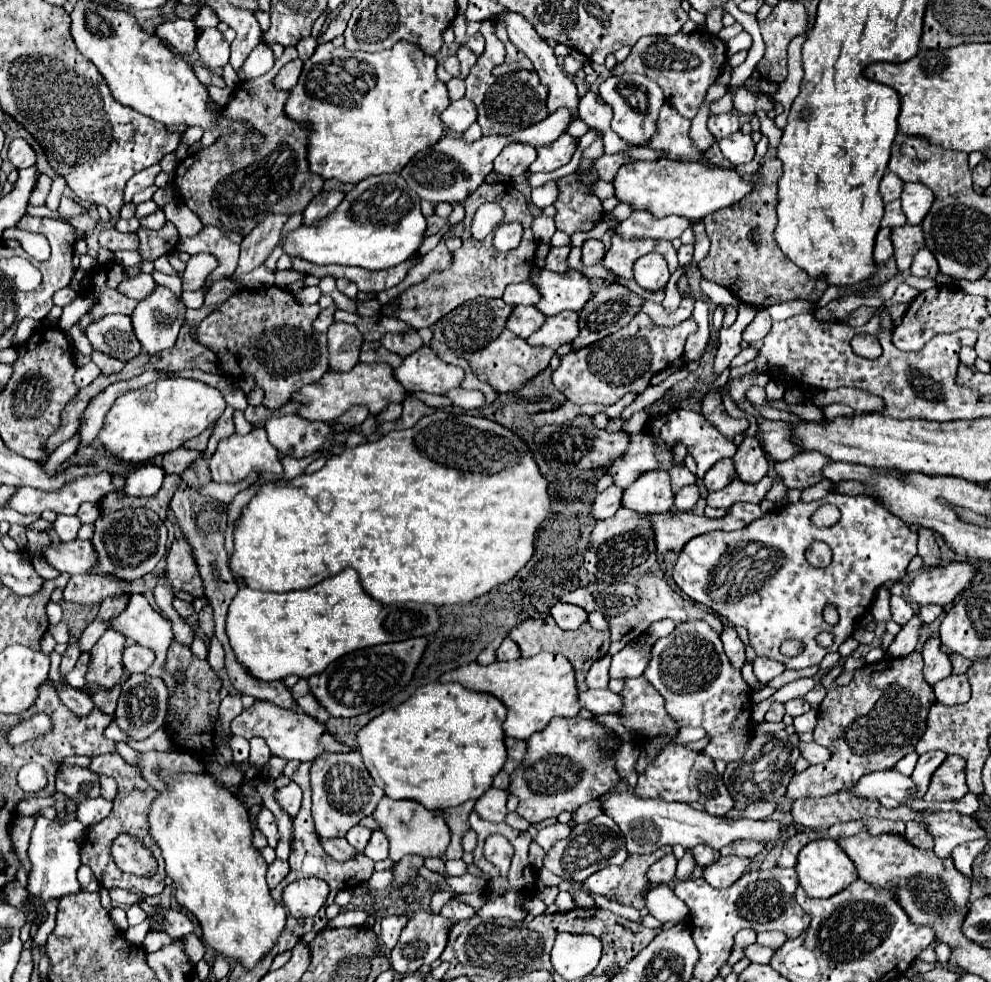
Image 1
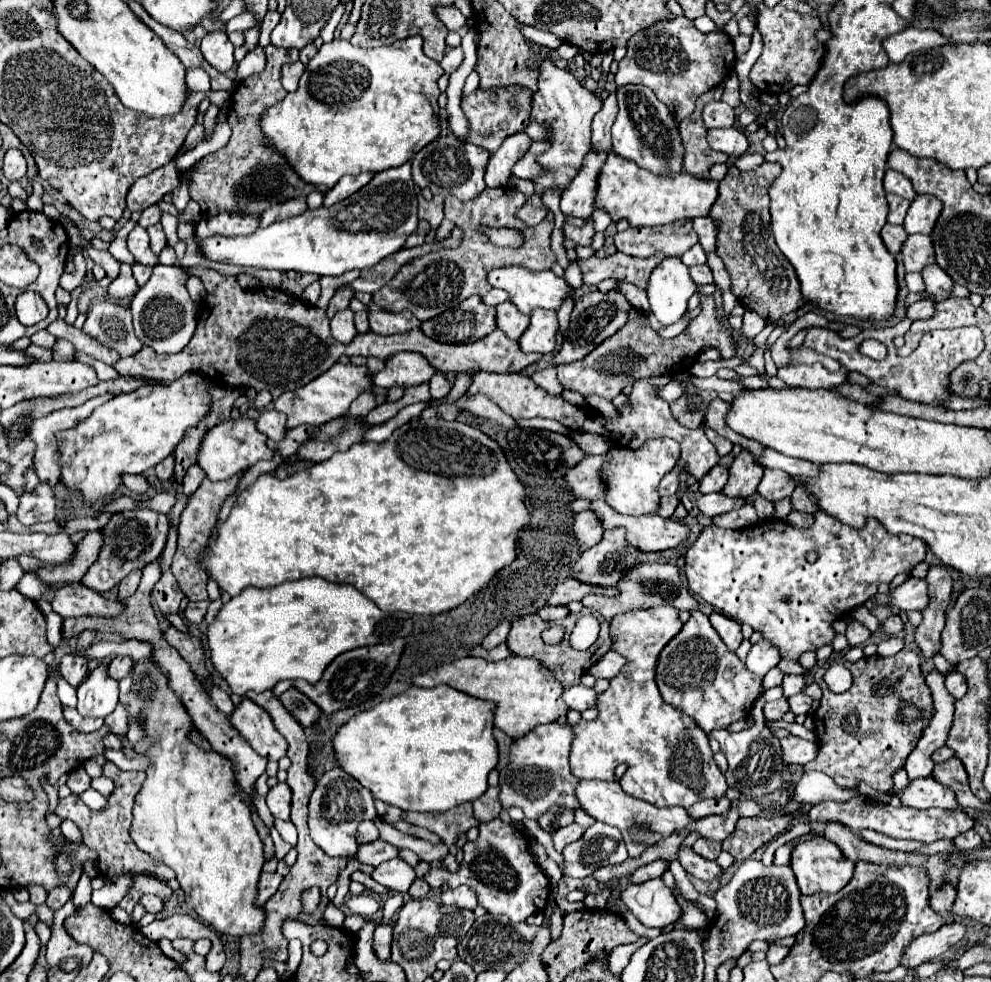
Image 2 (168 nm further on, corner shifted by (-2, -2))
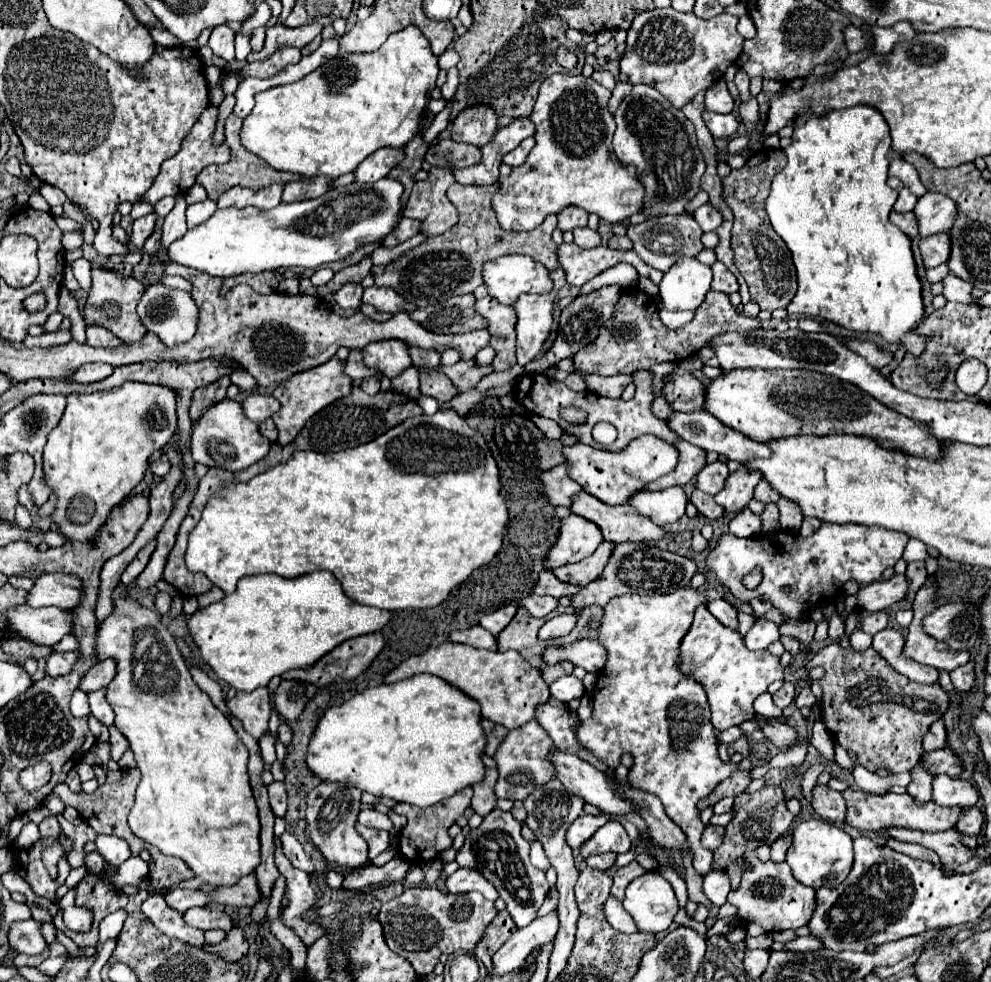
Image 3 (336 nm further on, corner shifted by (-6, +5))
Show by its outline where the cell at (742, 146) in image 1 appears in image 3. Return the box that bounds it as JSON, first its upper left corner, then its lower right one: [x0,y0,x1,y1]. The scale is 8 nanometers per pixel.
[703,112,739,138]

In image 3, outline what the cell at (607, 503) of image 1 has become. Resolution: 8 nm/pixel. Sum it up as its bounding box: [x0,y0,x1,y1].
[543,514,603,570]

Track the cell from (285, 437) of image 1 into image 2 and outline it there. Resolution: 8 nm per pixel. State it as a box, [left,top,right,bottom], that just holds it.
[257,407,287,441]

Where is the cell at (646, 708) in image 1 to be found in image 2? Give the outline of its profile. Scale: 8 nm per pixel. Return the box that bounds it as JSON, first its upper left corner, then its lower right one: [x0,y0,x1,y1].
[571,607,727,807]

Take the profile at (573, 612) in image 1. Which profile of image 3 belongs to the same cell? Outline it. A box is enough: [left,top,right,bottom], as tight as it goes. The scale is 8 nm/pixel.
[521,596,557,616]

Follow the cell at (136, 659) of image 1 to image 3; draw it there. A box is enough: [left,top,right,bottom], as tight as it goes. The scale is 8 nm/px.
[79,660,115,694]

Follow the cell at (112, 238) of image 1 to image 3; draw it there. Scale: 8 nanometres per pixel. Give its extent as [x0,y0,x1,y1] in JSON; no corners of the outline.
[131,212,157,248]

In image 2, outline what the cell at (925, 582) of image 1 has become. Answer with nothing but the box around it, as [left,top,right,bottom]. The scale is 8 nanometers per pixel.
[889,577,929,611]

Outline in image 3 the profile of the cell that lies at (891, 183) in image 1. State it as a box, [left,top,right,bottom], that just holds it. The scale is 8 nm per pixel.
[889,158,927,196]

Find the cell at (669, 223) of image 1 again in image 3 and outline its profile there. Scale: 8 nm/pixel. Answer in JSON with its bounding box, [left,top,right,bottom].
[627,216,703,272]

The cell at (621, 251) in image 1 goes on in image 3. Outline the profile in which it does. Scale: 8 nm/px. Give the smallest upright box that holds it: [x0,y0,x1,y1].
[557,244,661,286]

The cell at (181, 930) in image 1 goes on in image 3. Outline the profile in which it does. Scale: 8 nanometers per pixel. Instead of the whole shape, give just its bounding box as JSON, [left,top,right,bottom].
[185,908,233,932]

